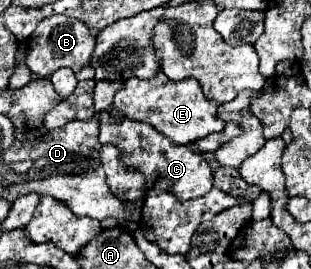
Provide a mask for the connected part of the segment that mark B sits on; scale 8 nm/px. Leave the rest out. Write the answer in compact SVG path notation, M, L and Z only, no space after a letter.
M49 16L45 20L45 26L41 26L37 30L37 36L39 38L31 38L29 40L29 46L27 46L27 56L25 56L25 64L27 68L45 78L45 76L51 76L55 70L67 66L75 72L75 76L79 80L91 80L95 70L91 66L91 54L93 54L93 48L95 48L95 32L89 30L81 20L77 18L69 18L69 16Z

